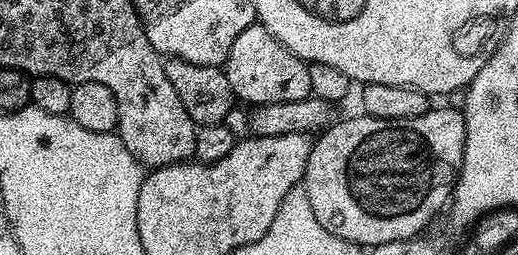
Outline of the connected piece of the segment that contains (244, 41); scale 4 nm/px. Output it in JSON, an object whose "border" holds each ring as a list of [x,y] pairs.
{"border":[[[260,24],[239,32],[235,44],[231,44],[223,69],[233,89],[234,99],[253,102],[254,107],[303,100],[311,95],[311,76],[305,59],[275,40],[275,36],[271,36],[271,32]]]}

